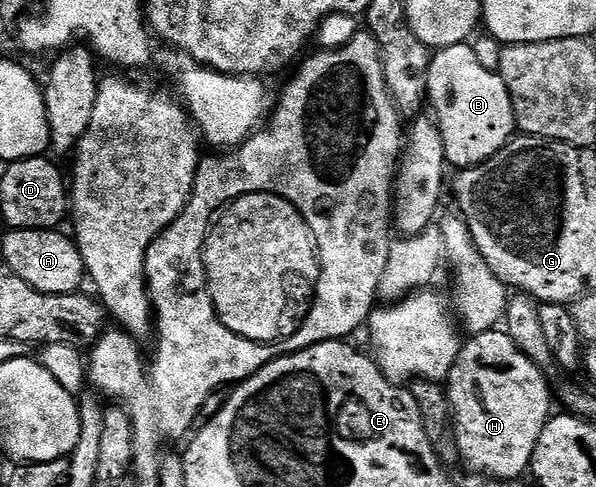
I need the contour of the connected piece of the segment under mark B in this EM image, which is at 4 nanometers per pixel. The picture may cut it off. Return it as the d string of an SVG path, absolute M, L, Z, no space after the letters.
M468 43L441 47L433 54L426 103L436 114L435 130L438 143L444 147L445 160L456 169L484 163L504 148L517 130L513 103L502 77L483 67Z

